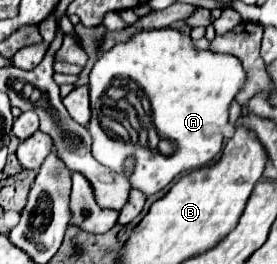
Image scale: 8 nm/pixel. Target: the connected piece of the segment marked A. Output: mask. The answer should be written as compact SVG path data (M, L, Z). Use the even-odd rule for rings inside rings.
M178 30L140 32L132 40L116 44L112 50L104 52L89 74L92 120L88 130L94 140L92 154L98 158L98 162L116 172L122 170L124 160L134 158L136 166L130 182L146 196L152 196L168 186L178 174L202 168L222 150L222 128L228 122L228 106L244 82L244 68L240 60L230 54L214 54L210 50L198 52L192 46L192 38L188 34L180 34ZM116 78L134 80L146 92L158 136L174 144L174 152L170 156L164 156L149 146L110 137L102 128L99 119L102 107L100 98Z

